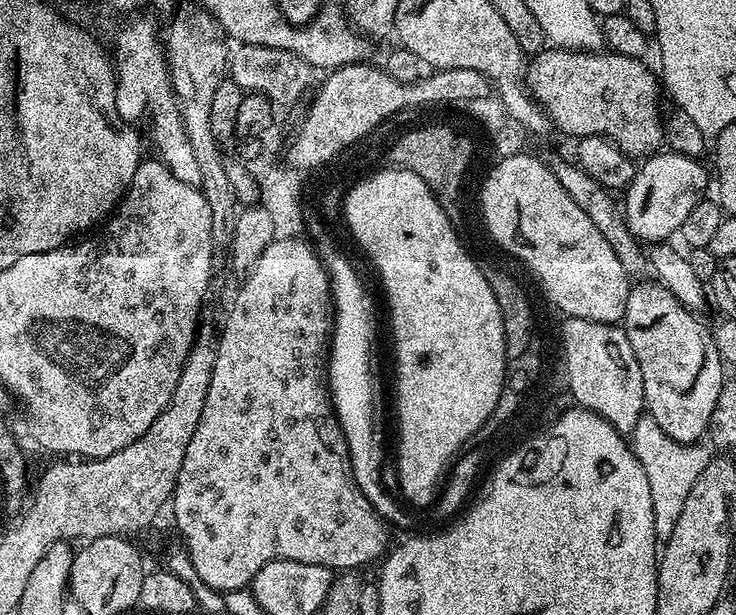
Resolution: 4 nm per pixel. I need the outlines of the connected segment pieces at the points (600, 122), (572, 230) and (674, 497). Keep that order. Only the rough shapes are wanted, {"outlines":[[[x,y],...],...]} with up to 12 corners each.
{"outlines":[[[545,47],[526,87],[555,131],[633,158],[665,143],[643,59]],[[497,159],[488,232],[565,317],[623,321],[627,270],[547,163]],[[650,415],[630,434],[646,470],[654,534],[674,534],[706,470],[703,443],[674,442]]]}

